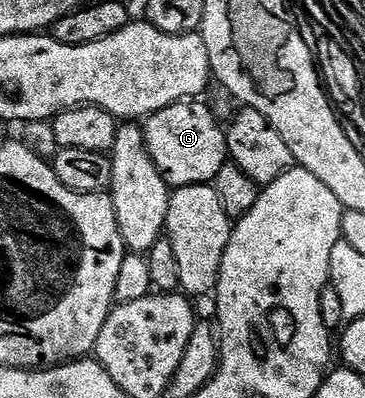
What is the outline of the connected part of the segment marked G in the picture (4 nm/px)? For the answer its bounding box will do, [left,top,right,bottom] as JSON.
[144,99,228,189]

